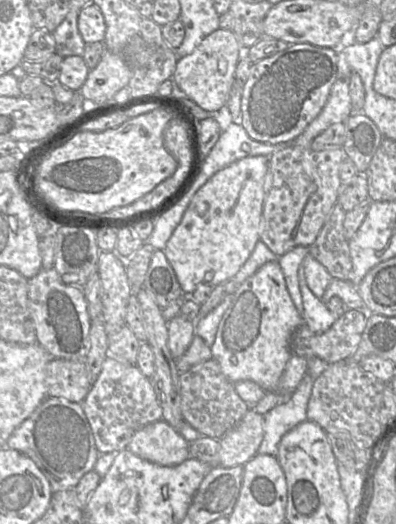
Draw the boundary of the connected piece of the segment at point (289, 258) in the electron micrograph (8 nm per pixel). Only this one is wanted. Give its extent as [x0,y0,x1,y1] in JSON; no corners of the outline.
[278,246,308,318]

